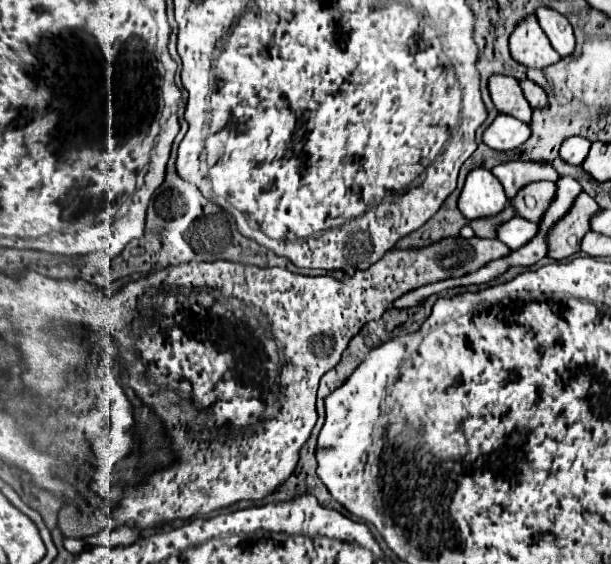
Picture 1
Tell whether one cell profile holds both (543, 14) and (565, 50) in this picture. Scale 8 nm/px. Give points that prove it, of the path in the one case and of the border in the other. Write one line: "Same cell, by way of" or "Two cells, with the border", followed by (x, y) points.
Same cell, by way of (555, 32)

